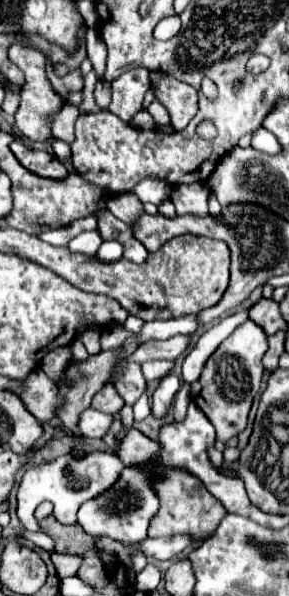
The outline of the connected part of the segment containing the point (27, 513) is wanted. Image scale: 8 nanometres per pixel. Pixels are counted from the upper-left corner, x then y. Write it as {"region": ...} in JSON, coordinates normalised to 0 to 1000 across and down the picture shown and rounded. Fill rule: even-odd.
{"region":[[[246,755],[176,775],[107,782],[80,795],[80,805],[59,822],[59,866],[66,866],[73,879],[87,883],[87,889],[142,891],[135,876],[118,867],[118,859],[149,839],[183,842],[183,849],[190,849],[183,862],[204,876],[218,876],[218,879],[266,876],[266,856],[273,856],[280,842],[329,836],[363,819],[377,819],[405,805],[405,795],[419,795],[419,782],[426,782],[426,775],[405,768],[398,758],[343,758],[343,755],[287,758],[273,765],[253,762],[253,755]]]}

